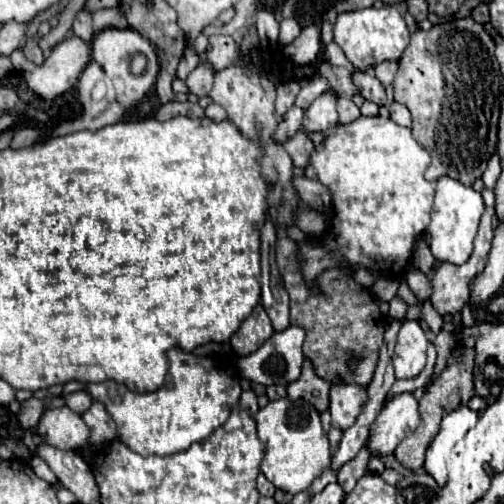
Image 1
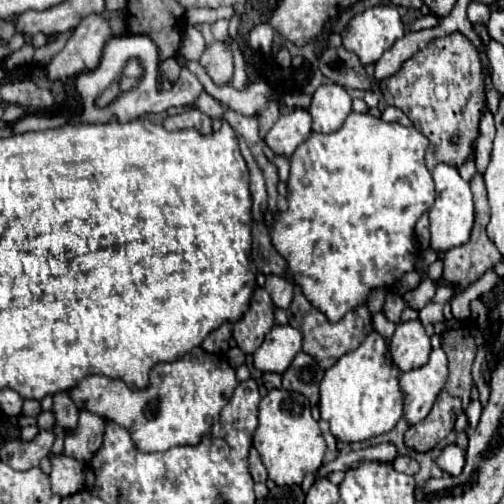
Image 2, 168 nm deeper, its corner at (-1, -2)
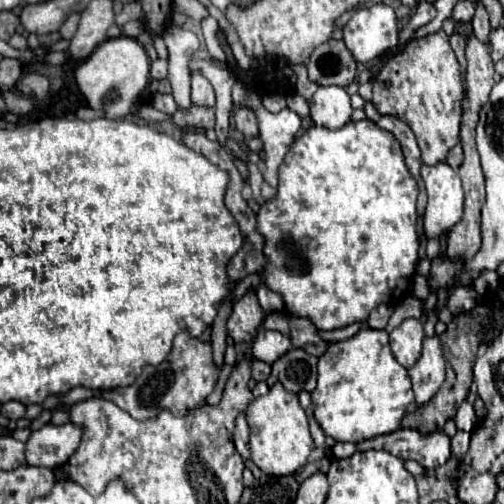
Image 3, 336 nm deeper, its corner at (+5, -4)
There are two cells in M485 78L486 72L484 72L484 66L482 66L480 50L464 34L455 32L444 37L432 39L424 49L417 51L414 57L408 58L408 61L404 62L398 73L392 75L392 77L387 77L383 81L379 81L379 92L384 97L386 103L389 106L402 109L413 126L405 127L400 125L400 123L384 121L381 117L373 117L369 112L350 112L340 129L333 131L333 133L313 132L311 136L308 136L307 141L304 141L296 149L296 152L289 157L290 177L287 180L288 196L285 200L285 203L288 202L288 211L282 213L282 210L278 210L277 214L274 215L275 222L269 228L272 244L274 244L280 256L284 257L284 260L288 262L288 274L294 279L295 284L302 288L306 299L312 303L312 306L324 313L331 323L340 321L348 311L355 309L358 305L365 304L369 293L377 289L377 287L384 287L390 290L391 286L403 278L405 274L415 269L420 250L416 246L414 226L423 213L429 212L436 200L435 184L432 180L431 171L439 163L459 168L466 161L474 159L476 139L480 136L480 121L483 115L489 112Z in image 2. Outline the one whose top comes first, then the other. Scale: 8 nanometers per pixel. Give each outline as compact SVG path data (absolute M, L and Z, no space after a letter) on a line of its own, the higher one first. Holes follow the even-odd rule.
M455 32L432 39L424 49L404 62L398 73L379 81L379 92L389 106L402 109L414 128L429 141L425 165L432 171L439 163L459 168L474 159L476 139L480 136L480 121L489 112L487 104L486 72L482 66L480 50L464 34Z
M350 112L340 129L333 131L333 133L313 132L311 136L308 136L307 141L304 141L296 149L296 152L289 157L290 177L287 180L288 196L285 200L285 203L288 202L288 211L282 213L282 210L278 210L277 214L274 215L275 222L269 228L272 244L274 244L280 256L288 262L288 274L294 279L295 284L302 288L306 299L312 303L312 306L324 313L331 323L340 321L348 311L355 309L358 305L365 304L369 293L377 287L390 290L391 286L403 278L405 274L415 269L420 250L416 246L414 226L423 213L429 212L436 200L432 174L425 165L425 154L428 145L429 141L426 136L419 133L414 126L405 127L400 123L384 121L381 117L373 117L369 112Z

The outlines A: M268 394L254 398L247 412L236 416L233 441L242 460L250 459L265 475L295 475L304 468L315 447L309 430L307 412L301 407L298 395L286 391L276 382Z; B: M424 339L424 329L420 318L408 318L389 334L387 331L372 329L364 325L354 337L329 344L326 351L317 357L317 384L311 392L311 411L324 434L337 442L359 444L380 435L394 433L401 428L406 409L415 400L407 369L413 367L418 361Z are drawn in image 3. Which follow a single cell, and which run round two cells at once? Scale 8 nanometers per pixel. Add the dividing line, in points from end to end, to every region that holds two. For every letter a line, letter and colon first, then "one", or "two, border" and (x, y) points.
A: two, border (247, 412), (249, 435), (249, 458)
B: two, border (389, 334), (388, 342), (391, 352), (406, 370)

